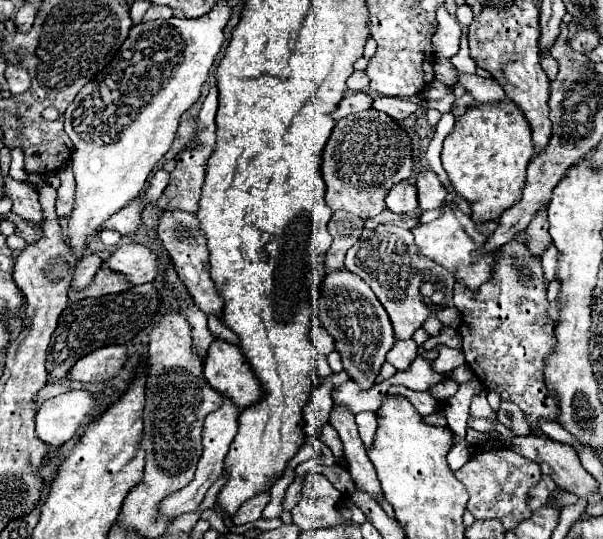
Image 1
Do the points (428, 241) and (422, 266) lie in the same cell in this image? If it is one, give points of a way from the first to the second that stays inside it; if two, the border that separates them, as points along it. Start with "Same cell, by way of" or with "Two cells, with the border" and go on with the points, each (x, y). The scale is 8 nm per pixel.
Two cells, with the border (411, 227), (415, 243), (419, 247), (420, 252), (425, 257), (434, 259), (435, 263), (450, 269), (455, 274), (456, 280)

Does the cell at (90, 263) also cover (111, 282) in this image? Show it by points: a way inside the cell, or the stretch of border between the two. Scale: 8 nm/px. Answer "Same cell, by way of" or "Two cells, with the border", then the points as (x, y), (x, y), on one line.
Two cells, with the border (70, 290), (79, 292), (89, 287), (94, 281), (95, 273), (102, 268)

